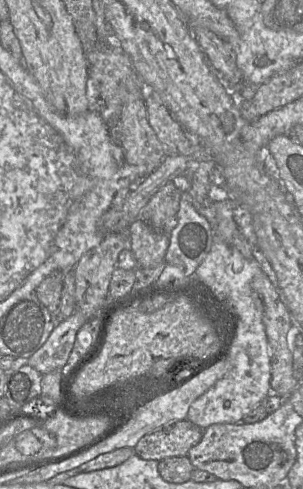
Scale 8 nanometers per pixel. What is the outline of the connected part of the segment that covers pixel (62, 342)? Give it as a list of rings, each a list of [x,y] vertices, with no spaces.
[[[76,309],[54,327],[45,343],[28,358],[28,365],[41,374],[62,370],[72,351],[78,330],[88,320]]]

